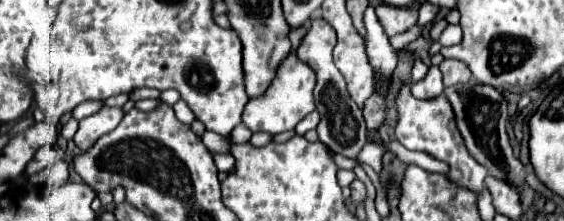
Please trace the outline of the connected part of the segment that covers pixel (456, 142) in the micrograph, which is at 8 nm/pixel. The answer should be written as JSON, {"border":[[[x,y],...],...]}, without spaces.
{"border":[[[405,82],[397,96],[397,109],[399,109],[399,123],[397,123],[395,131],[397,131],[399,143],[405,145],[407,149],[423,151],[439,161],[445,161],[449,165],[449,173],[447,173],[449,181],[459,187],[463,185],[465,189],[473,191],[479,197],[481,191],[485,189],[483,179],[487,177],[487,173],[485,173],[485,167],[477,165],[475,159],[465,151],[463,139],[455,125],[455,115],[453,115],[451,103],[445,99],[445,95],[439,95],[437,99],[421,101],[412,95],[410,83]]]}

